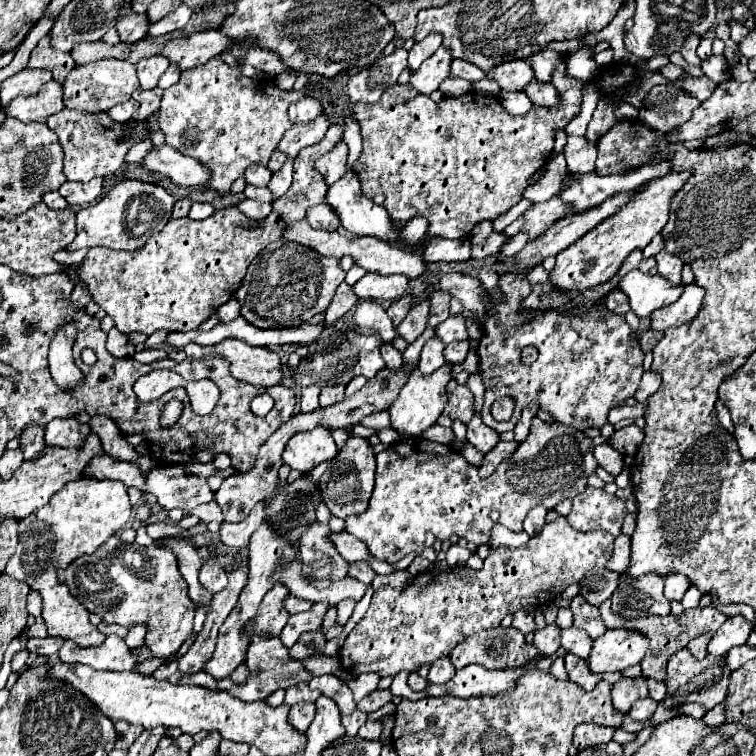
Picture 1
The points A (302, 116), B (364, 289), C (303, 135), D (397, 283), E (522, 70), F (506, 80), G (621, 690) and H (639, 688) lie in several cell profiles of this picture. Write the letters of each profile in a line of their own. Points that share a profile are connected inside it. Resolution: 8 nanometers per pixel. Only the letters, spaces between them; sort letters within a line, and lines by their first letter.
A
B D
C
E F
G H

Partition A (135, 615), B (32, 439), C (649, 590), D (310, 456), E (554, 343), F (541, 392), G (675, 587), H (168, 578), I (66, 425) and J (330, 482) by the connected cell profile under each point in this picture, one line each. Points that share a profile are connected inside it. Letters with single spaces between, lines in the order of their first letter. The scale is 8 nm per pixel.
A H
B
C
D
E F
G
I
J

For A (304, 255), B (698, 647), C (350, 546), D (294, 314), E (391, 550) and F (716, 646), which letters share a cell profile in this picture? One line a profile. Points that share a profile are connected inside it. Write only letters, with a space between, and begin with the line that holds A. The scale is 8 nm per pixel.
A D
B
C
E
F

